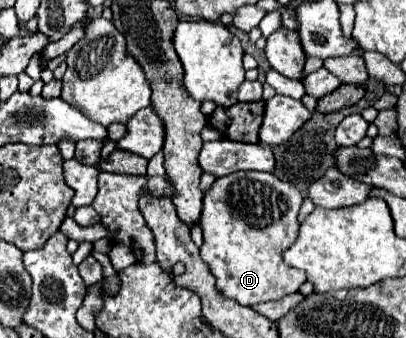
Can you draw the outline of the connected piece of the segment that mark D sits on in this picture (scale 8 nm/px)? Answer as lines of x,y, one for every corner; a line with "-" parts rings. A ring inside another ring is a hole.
234,172
216,178
210,192
204,194
200,226
204,244
200,258
216,278
216,288
242,306
256,306
270,300
282,300
300,290
306,274
284,264
282,252
298,236
298,212
304,196
270,172

